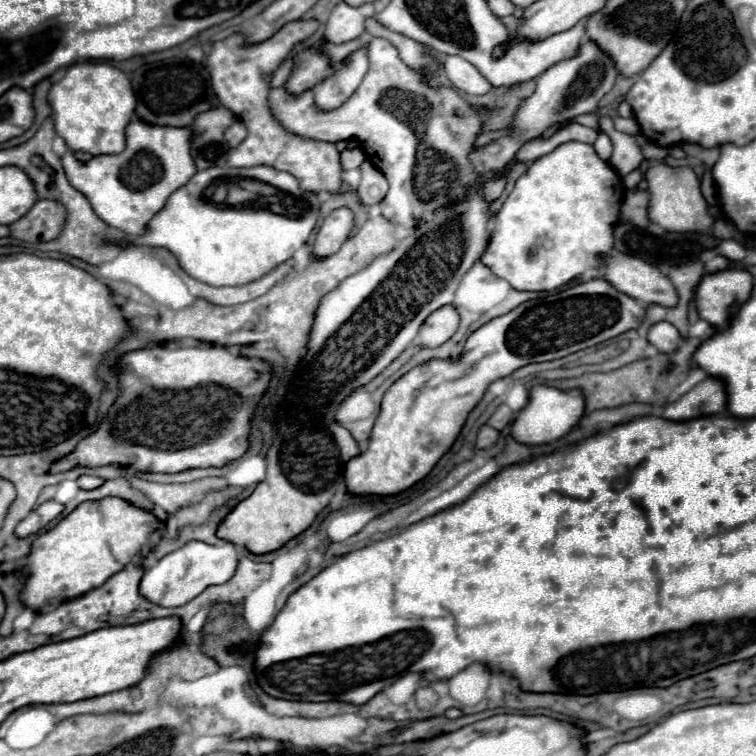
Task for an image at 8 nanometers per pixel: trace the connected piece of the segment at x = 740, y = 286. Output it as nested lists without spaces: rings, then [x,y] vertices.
[[[729,268],[709,276],[703,276],[697,286],[697,310],[699,318],[707,320],[715,328],[725,328],[753,288],[753,276],[747,270]]]

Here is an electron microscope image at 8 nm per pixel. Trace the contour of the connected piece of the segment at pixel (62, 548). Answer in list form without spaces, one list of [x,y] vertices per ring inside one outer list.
[[[107,496],[79,504],[53,530],[33,542],[29,564],[25,566],[29,576],[21,592],[23,602],[33,610],[41,610],[51,598],[73,600],[83,596],[133,562],[159,528],[161,520],[153,512],[123,498]]]

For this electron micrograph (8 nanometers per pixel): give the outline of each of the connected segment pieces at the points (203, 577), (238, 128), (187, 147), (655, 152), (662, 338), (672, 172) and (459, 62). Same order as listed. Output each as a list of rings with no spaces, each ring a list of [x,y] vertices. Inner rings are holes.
[[[187,542],[177,552],[171,552],[159,560],[157,566],[149,568],[139,584],[139,594],[153,604],[175,608],[191,602],[209,586],[225,584],[237,568],[237,548],[229,542],[219,542],[217,546],[209,546],[205,542]]]
[[[235,122],[227,132],[225,132],[225,138],[229,142],[231,148],[237,148],[237,144],[241,144],[243,140],[243,124],[241,122]]]
[[[133,118],[125,136],[127,144],[123,152],[93,156],[89,162],[79,162],[73,152],[67,152],[63,156],[63,168],[69,182],[87,196],[101,220],[129,236],[143,236],[149,220],[165,208],[169,196],[197,174],[191,158],[193,130]]]
[[[647,144],[645,148],[643,148],[643,154],[645,154],[645,158],[647,160],[663,160],[665,156],[667,156],[667,148],[663,148],[663,146],[657,146],[657,144]]]
[[[657,322],[649,330],[647,338],[659,352],[665,352],[665,354],[673,354],[679,348],[679,340],[681,340],[677,328],[671,326],[669,322]]]
[[[655,164],[645,172],[645,178],[647,178],[647,184],[649,184],[649,194],[653,198],[651,200],[653,208],[651,208],[651,202],[649,202],[649,218],[651,218],[653,224],[657,224],[657,226],[661,226],[663,230],[669,230],[669,232],[707,232],[713,226],[713,218],[707,214],[707,202],[701,194],[699,178],[689,166],[671,168],[667,164]]]
[[[443,56],[443,68],[451,84],[461,92],[485,94],[491,88],[491,84],[479,74],[479,70],[461,56]]]

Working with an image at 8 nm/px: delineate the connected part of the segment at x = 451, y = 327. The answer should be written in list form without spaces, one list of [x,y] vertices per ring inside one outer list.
[[[455,306],[439,308],[421,326],[421,332],[417,336],[419,346],[423,346],[423,348],[441,346],[443,342],[447,342],[457,332],[459,322],[461,322],[461,318],[459,318],[459,312]]]

